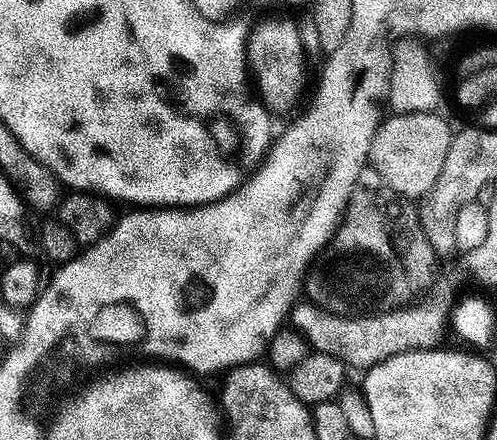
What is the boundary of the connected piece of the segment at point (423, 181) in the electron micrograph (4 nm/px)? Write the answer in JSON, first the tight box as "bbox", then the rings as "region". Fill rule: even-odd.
{"bbox":[368,112,454,200],"region":[[[415,112],[414,114],[394,113],[393,118],[386,117],[378,126],[375,136],[371,140],[368,165],[374,170],[376,177],[389,186],[405,200],[420,200],[439,180],[439,172],[443,172],[443,160],[447,160],[447,148],[451,148],[454,127],[449,127],[437,112]]]}

